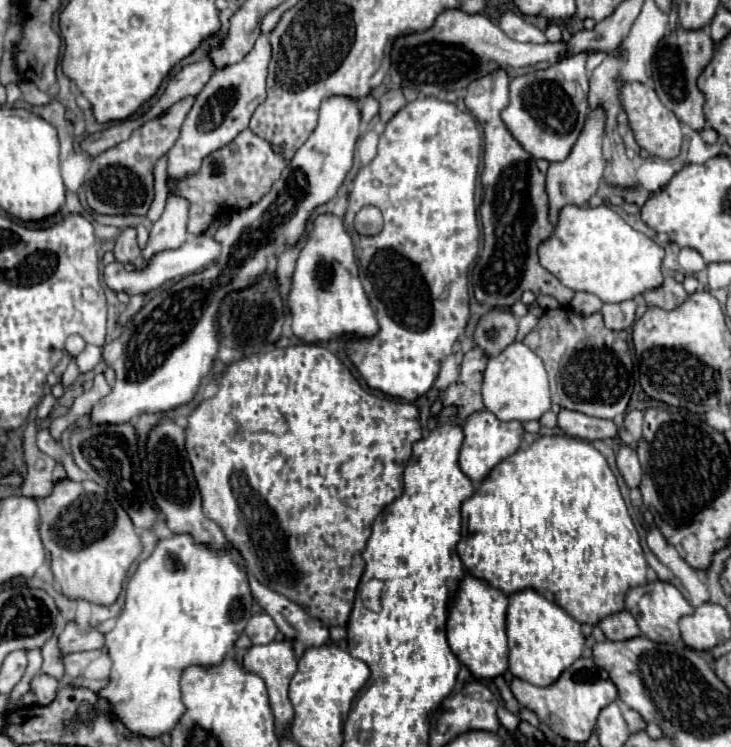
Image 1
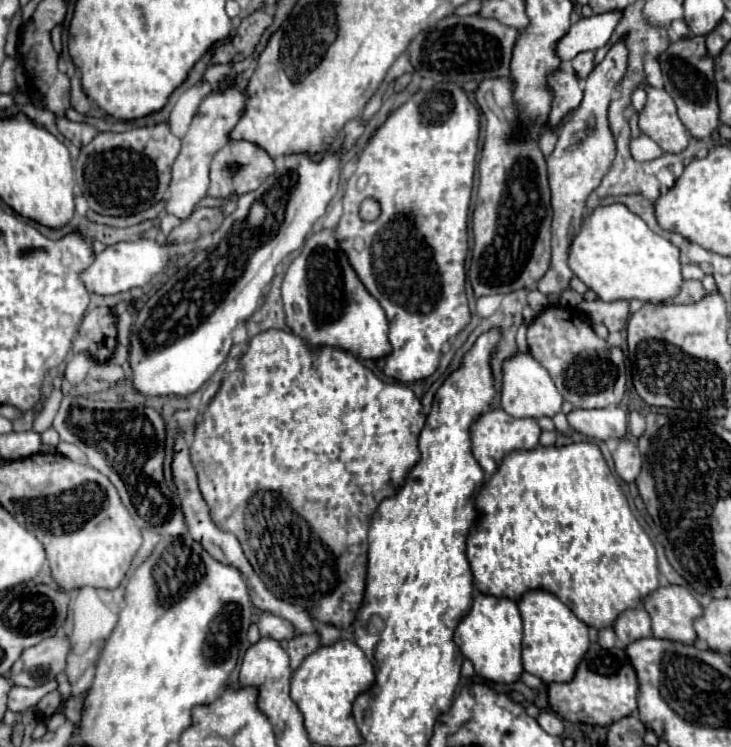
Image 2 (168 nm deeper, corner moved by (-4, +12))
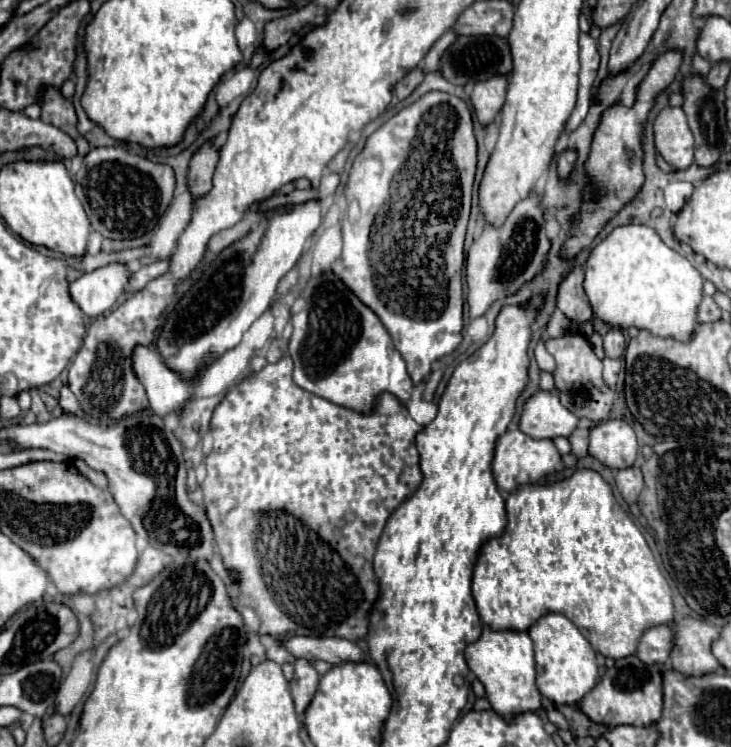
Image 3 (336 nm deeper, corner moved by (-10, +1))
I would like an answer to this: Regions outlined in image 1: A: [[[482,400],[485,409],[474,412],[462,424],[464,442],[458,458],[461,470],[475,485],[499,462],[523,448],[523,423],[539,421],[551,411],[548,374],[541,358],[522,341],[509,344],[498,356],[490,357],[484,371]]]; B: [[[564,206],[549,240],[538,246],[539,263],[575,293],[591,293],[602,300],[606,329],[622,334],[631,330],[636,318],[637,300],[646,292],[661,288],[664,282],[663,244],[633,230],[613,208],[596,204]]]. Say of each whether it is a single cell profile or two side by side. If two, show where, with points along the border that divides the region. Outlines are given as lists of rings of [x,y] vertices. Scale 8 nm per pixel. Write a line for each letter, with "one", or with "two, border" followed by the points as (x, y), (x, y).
A: two, border (485, 409), (492, 411), (503, 421), (514, 419), (522, 423)
B: two, border (636, 300), (626, 299), (615, 303), (604, 303)

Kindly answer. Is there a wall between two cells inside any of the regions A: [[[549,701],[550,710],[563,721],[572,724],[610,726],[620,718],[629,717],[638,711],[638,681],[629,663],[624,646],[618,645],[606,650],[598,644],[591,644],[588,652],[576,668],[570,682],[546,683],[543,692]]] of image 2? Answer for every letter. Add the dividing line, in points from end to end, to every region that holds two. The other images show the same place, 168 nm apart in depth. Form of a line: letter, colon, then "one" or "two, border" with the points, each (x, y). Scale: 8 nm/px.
A: one

